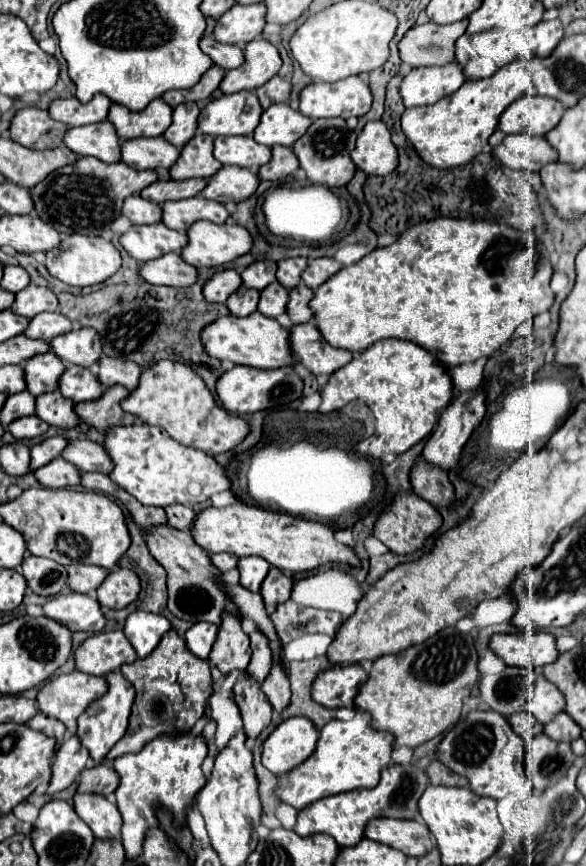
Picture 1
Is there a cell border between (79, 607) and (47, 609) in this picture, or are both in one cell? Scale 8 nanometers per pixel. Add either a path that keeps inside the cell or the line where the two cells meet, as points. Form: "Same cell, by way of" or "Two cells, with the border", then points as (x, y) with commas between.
Same cell, by way of (78, 603)

